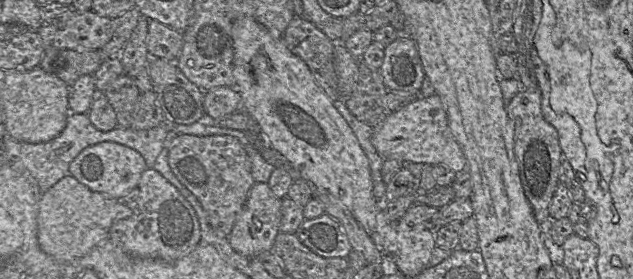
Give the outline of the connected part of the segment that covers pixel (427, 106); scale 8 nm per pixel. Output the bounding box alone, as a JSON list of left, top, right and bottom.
[372,94,467,173]

